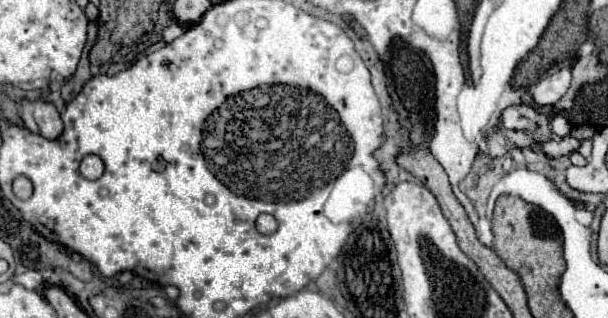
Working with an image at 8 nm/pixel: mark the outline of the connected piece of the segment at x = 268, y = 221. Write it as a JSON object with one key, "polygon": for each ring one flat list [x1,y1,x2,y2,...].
{"polygon":[[260,214,258,216,258,230,262,234,272,234,276,228,278,228,278,224,276,224,274,216,270,216,270,214]]}

